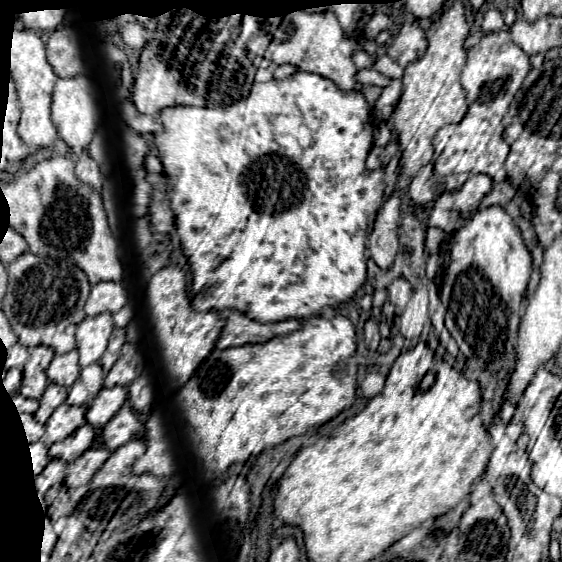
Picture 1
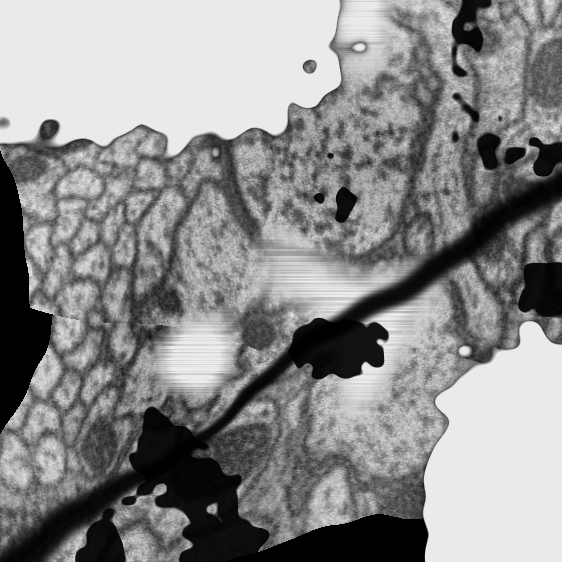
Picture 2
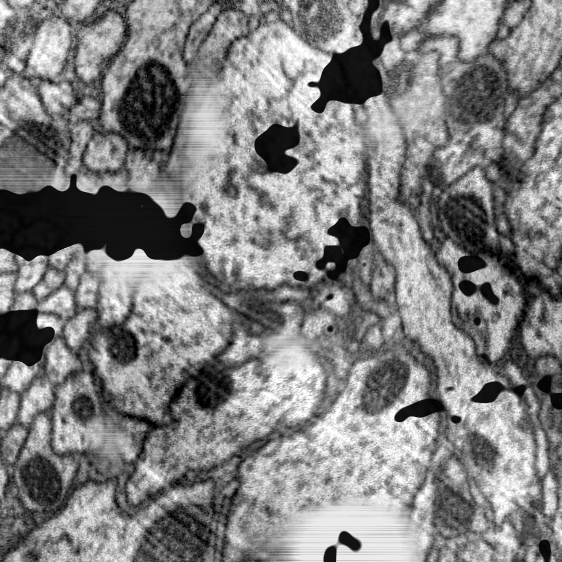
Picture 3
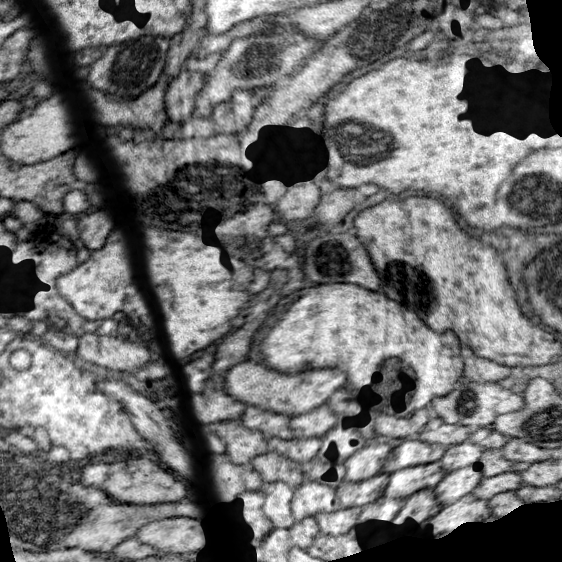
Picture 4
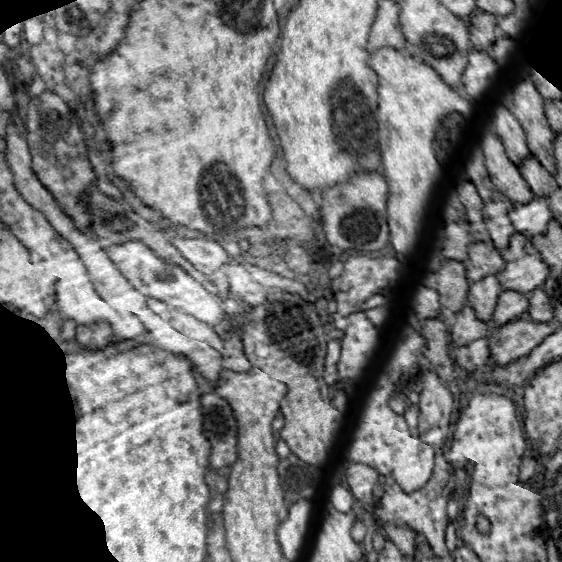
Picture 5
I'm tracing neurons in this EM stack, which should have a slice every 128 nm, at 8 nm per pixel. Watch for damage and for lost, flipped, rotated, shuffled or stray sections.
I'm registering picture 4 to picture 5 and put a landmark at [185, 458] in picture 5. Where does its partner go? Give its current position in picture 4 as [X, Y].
[110, 30]

